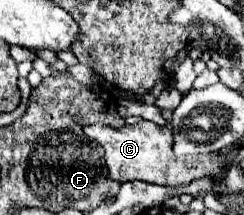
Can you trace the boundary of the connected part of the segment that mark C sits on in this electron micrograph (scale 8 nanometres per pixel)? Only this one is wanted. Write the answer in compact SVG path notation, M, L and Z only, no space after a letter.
M74 118L84 134L92 140L96 140L104 148L104 160L108 168L108 178L116 182L132 182L142 180L148 184L160 184L160 186L188 186L192 180L202 176L220 176L220 172L226 166L226 156L222 154L206 154L206 156L184 156L178 158L172 154L172 142L170 142L170 128L158 128L154 122L138 122L134 126L122 126L112 128L106 124L84 124L80 118Z

